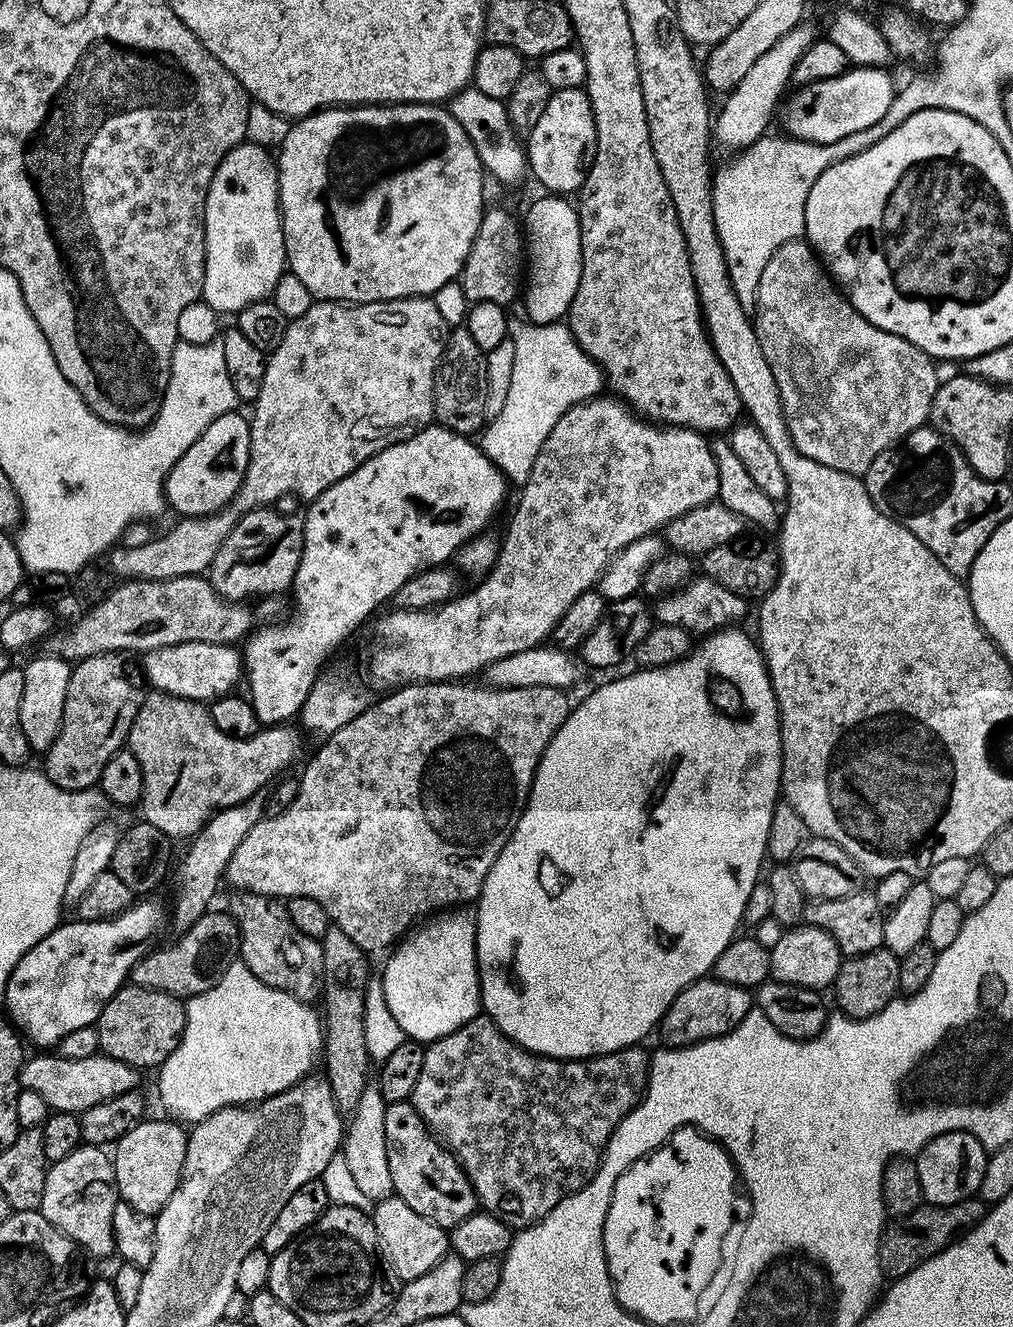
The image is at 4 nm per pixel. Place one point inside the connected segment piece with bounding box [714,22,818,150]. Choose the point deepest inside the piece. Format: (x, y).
(747, 110)

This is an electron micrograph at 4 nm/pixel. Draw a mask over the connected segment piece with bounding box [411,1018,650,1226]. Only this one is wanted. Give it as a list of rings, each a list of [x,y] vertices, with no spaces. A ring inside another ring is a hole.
[[[477,1018],[468,1021],[450,1034],[438,1037],[425,1047],[422,1075],[418,1078],[418,1086],[414,1086],[412,1091],[411,1103],[427,1127],[454,1153],[471,1180],[483,1211],[491,1212],[516,1226],[531,1226],[537,1220],[546,1218],[546,1214],[550,1214],[550,1210],[554,1210],[554,1206],[558,1206],[562,1198],[586,1186],[598,1170],[600,1155],[604,1153],[605,1144],[612,1137],[618,1122],[622,1122],[624,1115],[634,1106],[634,1100],[628,1096],[635,1097],[643,1093],[647,1085],[650,1060],[647,1055],[644,1057],[640,1050],[639,1047],[633,1046],[615,1053],[613,1060],[616,1061],[613,1062],[612,1068],[604,1068],[606,1060],[603,1056],[589,1056],[587,1060],[553,1060],[550,1056],[537,1056],[536,1053],[529,1052],[527,1048],[515,1044],[491,1020]]]

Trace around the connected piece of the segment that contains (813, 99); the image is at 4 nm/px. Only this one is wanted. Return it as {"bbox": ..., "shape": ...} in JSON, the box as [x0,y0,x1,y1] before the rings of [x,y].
{"bbox":[784,66,894,144],"shape":[[[852,66],[838,76],[797,87],[797,92],[787,97],[788,109],[784,112],[787,135],[810,144],[829,144],[874,126],[890,110],[894,95],[892,80],[886,72],[883,67]]]}

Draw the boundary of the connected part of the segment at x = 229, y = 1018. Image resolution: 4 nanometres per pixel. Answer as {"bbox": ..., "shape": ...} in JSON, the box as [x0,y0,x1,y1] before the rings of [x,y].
{"bbox":[158,962,322,1122],"shape":[[[242,962],[229,963],[224,971],[220,973],[219,980],[212,985],[209,992],[202,992],[199,996],[191,997],[187,1001],[188,1010],[186,1009],[186,1019],[183,1021],[182,1035],[179,1037],[179,1044],[164,1063],[158,1068],[160,1073],[160,1100],[164,1103],[164,1108],[169,1117],[175,1118],[177,1121],[192,1120],[191,1122],[199,1122],[204,1120],[210,1114],[214,1114],[223,1108],[233,1106],[243,1106],[245,1104],[254,1104],[257,1100],[264,1100],[267,1096],[278,1094],[282,1090],[286,1090],[290,1086],[294,1086],[305,1076],[313,1071],[312,1063],[322,1052],[322,1020],[311,1003],[294,998],[290,994],[286,994],[277,988],[271,988],[261,982],[253,972],[250,971]]]}

